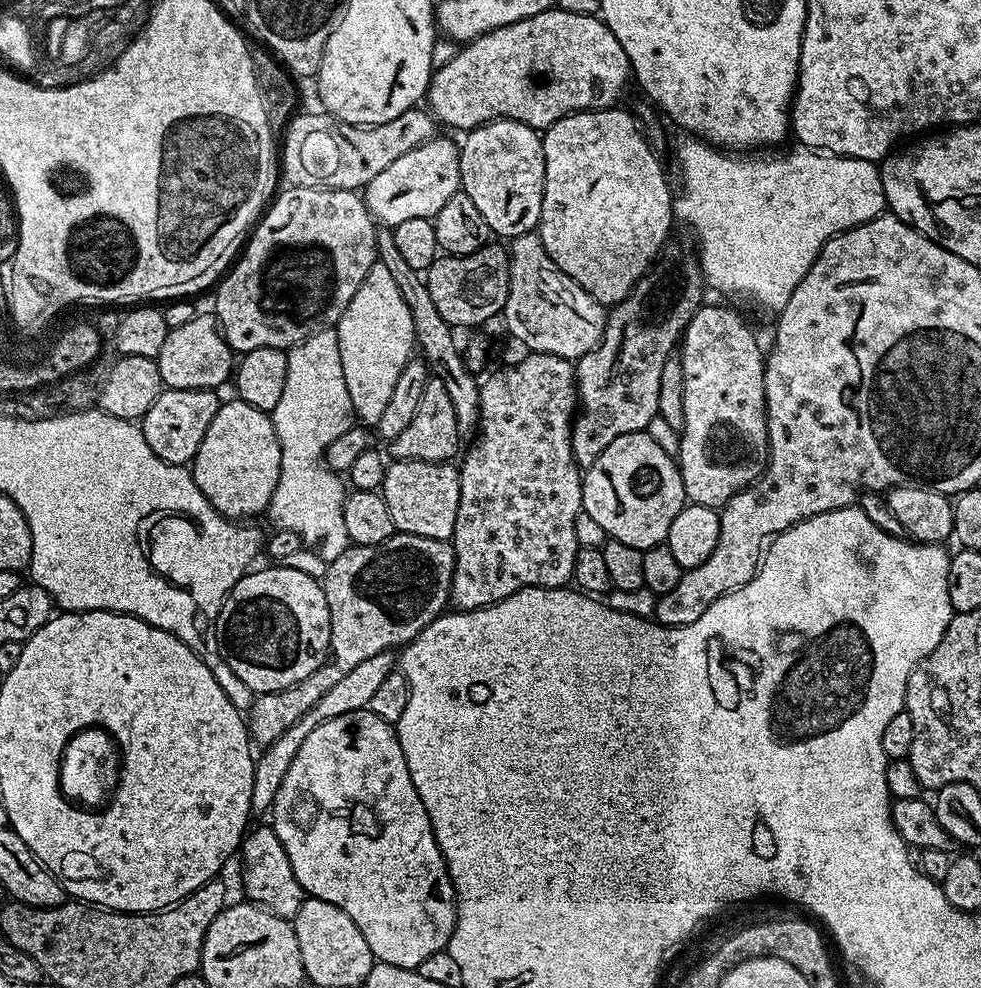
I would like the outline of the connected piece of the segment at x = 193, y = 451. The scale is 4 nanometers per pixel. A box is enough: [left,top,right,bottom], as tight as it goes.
[139,387,222,465]

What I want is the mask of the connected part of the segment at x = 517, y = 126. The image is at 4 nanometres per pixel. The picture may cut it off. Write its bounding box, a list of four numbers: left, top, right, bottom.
[459,120,544,238]

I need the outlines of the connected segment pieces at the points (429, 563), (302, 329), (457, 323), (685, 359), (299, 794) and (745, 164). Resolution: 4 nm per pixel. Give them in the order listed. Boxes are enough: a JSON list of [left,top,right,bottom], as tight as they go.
[[246,532,456,746],[214,186,378,354],[426,242,510,329],[678,302,768,510],[270,710,456,970],[674,138,886,310]]

